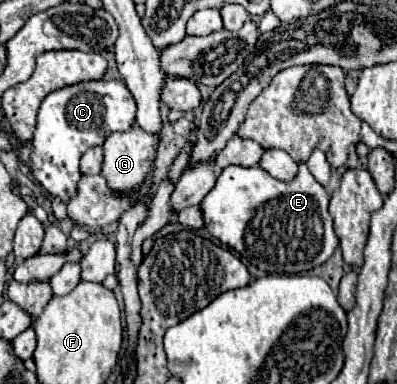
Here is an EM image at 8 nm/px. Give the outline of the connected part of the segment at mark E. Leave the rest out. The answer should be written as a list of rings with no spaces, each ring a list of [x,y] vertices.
[[[299,164],[299,174],[291,182],[279,182],[269,176],[263,168],[241,168],[227,166],[219,176],[215,188],[203,198],[201,210],[205,218],[205,228],[211,236],[215,236],[221,244],[237,250],[245,260],[255,264],[259,270],[277,272],[277,274],[299,274],[307,272],[315,266],[327,262],[335,248],[339,246],[339,238],[333,232],[333,220],[327,212],[329,196],[325,188],[315,182],[305,164]]]

